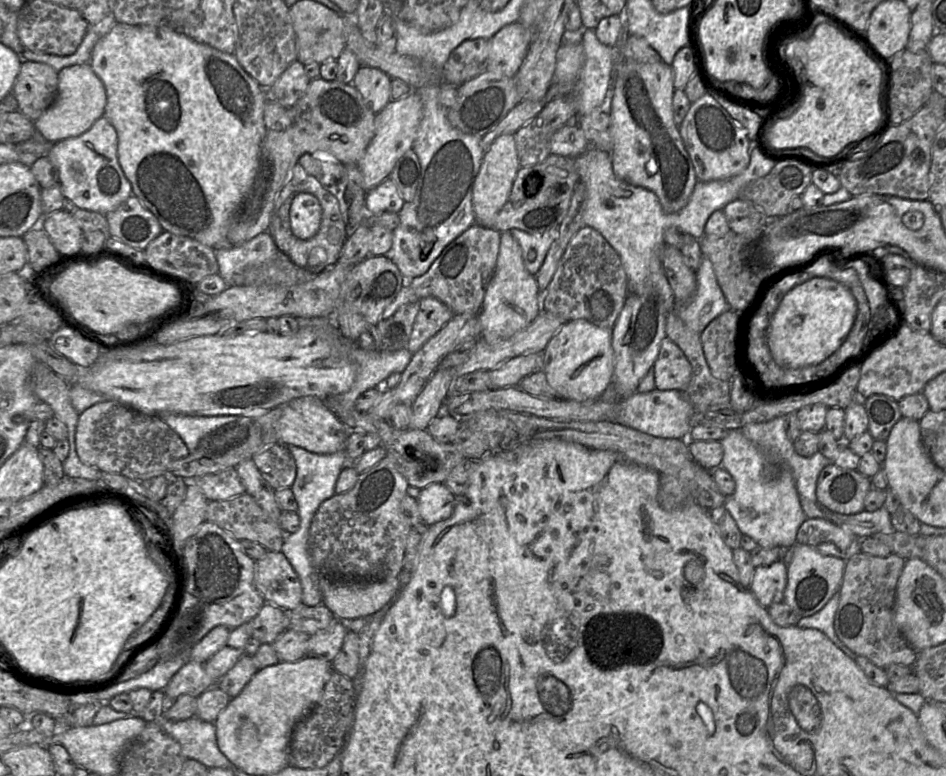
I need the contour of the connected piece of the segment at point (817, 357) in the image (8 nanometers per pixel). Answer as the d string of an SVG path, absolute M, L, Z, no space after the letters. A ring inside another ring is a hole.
M822 277L794 287L782 299L767 328L767 344L781 367L800 368L821 363L847 338L856 318L857 305L843 284Z

